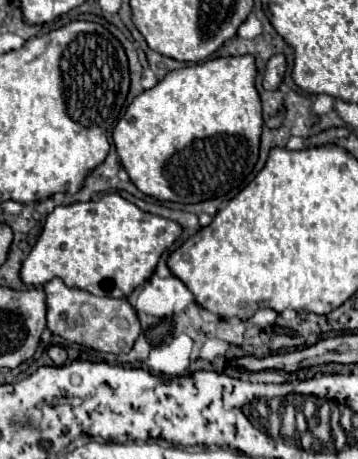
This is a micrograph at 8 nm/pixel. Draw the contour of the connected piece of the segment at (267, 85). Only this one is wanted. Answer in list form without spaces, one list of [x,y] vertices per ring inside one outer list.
[[[282,54],[272,56],[266,64],[266,70],[264,70],[264,80],[262,80],[264,90],[276,90],[278,84],[282,82],[284,70],[286,70],[286,58]]]

